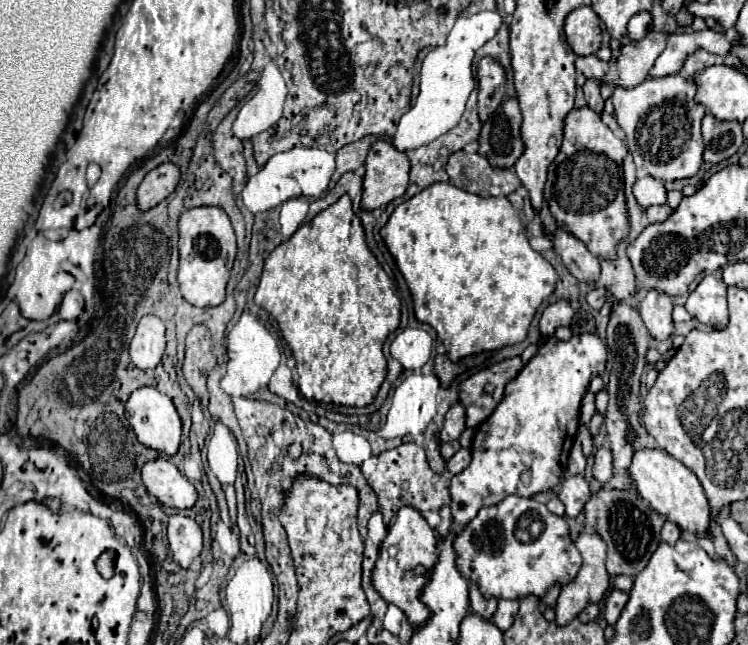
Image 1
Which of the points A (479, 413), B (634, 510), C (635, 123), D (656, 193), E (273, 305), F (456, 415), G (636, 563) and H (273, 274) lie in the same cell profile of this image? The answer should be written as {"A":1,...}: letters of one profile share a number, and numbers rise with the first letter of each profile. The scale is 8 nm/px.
{"A":1,"B":2,"C":3,"D":4,"E":5,"F":6,"G":2,"H":5}

